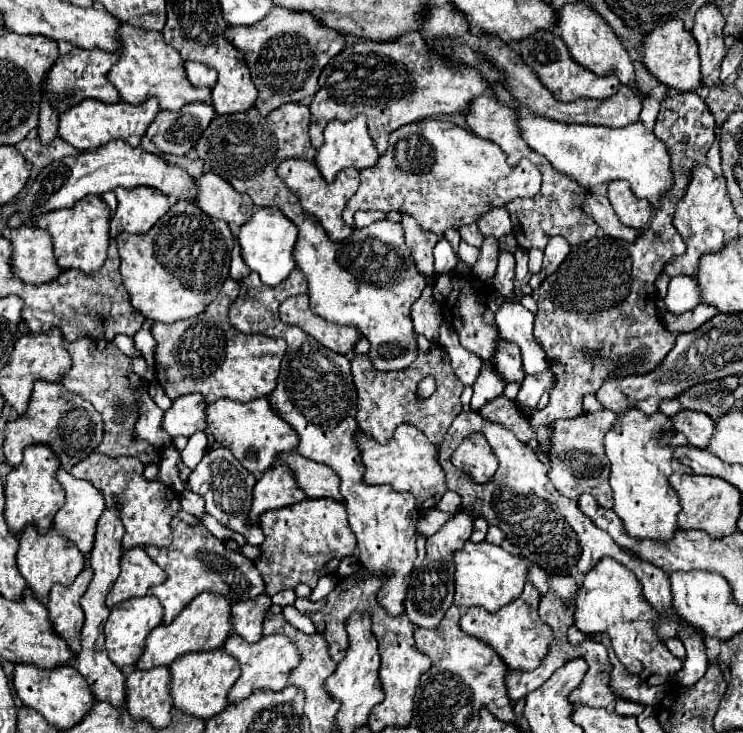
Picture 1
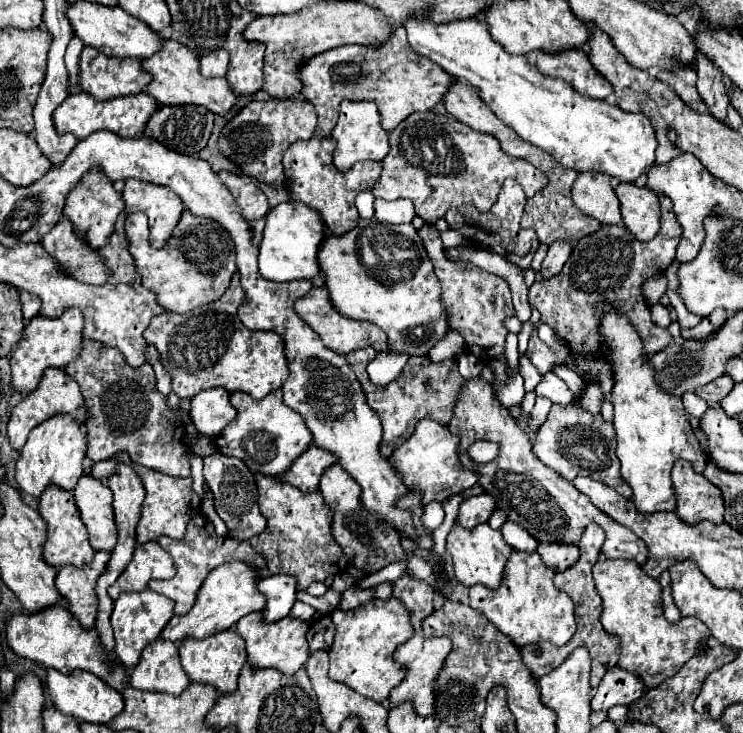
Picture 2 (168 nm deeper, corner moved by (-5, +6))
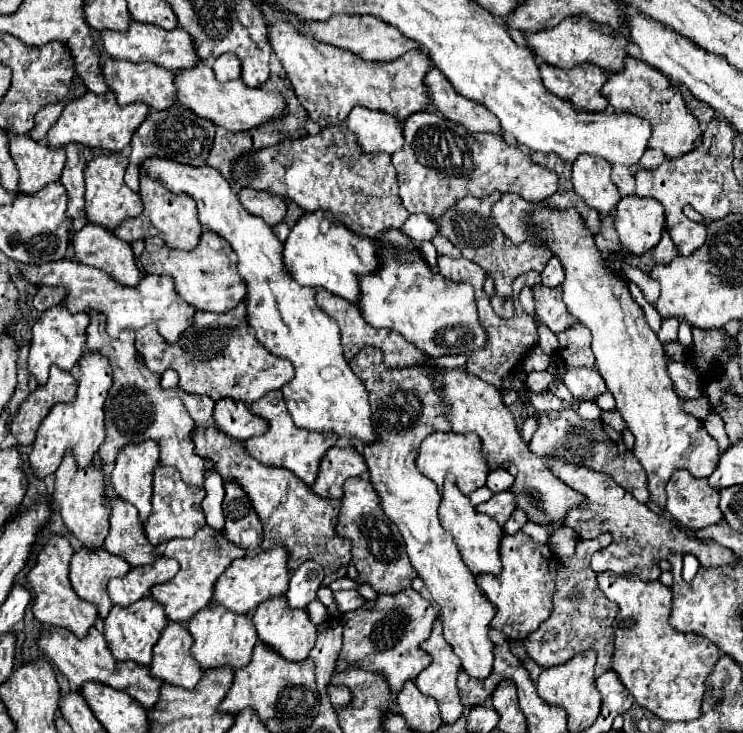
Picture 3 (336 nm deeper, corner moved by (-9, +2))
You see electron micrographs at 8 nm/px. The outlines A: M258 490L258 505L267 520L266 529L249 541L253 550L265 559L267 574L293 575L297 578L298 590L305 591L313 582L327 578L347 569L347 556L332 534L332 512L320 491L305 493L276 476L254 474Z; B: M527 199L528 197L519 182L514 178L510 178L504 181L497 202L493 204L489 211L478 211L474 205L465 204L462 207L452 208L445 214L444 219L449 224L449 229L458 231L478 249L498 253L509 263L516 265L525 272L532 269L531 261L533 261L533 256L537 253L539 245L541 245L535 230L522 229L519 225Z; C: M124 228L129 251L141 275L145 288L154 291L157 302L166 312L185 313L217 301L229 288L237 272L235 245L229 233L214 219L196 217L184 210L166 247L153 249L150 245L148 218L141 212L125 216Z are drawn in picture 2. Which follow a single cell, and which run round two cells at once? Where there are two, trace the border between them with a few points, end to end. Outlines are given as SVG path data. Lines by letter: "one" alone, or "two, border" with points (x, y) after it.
A: one
B: one
C: one

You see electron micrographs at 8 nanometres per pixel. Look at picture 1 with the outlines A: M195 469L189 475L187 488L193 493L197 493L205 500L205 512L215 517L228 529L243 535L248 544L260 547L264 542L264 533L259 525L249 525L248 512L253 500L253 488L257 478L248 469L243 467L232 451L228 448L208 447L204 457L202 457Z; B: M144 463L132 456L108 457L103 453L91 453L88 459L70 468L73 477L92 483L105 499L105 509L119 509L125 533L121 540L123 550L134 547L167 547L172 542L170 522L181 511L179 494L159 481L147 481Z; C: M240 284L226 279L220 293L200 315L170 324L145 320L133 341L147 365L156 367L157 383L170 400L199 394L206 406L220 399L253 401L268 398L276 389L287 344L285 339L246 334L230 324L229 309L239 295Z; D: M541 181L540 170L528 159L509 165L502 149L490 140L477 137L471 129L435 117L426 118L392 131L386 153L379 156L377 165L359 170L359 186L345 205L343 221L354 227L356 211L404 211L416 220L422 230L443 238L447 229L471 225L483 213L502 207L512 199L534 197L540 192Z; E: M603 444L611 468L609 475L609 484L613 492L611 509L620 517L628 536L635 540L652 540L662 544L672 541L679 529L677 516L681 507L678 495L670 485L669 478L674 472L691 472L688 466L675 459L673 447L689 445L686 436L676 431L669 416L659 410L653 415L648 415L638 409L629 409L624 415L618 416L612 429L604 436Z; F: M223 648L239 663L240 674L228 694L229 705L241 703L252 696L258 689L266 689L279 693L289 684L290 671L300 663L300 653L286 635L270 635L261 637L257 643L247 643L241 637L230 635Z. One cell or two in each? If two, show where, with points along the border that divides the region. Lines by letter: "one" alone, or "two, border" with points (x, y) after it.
A: one
B: one
C: two, border (153, 322), (151, 334), (156, 342), (154, 351), (155, 365)
D: one
E: one
F: one

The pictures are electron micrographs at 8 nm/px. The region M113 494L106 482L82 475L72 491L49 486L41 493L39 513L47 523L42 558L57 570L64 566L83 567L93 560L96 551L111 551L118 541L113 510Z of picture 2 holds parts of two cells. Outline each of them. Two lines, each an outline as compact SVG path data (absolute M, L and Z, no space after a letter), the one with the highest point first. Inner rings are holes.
M82 475L78 479L77 486L73 489L75 502L81 519L88 529L91 548L94 551L111 551L118 541L118 530L113 510L113 494L106 482L95 477Z
M49 486L41 493L38 505L40 517L47 523L45 546L42 548L42 558L49 566L57 570L64 566L83 567L93 560L95 551L91 548L88 529L75 502L74 493L57 486Z

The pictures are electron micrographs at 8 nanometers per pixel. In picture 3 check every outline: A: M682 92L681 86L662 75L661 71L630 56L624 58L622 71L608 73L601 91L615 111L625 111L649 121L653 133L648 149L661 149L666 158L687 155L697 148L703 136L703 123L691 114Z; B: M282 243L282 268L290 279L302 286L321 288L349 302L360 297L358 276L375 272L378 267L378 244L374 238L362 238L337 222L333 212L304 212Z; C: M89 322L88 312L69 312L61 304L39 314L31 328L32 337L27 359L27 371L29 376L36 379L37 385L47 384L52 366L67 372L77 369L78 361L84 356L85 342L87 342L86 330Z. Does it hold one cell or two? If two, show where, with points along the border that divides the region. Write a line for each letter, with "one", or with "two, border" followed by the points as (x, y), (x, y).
A: one
B: one
C: one

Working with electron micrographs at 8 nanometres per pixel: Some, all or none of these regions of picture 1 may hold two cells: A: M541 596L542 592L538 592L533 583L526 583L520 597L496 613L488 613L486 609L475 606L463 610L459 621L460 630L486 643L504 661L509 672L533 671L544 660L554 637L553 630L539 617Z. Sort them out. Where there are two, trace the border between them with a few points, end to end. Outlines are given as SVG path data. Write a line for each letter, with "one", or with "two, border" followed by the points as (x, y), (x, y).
A: one

